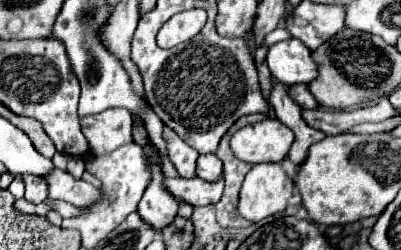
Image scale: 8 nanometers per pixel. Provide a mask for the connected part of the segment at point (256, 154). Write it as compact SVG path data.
M266 118L234 132L230 138L230 150L234 150L236 158L250 164L282 162L292 142L294 134L288 126L278 120Z

